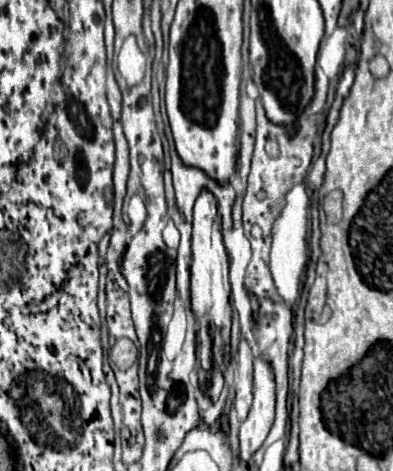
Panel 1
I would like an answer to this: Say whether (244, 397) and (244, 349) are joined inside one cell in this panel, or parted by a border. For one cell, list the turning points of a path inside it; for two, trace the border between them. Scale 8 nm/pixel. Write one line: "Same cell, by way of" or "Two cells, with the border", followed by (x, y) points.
Same cell, by way of (244, 373)

